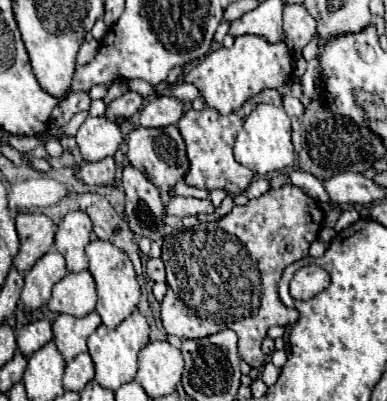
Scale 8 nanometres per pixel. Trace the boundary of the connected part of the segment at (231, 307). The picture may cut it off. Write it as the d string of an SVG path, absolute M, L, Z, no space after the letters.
M284 185L284 189L270 189L266 191L264 195L260 195L258 199L250 199L246 205L242 207L234 207L228 215L216 219L216 221L208 221L208 223L200 223L196 229L174 229L172 233L168 233L164 237L164 245L162 245L162 261L166 265L166 285L168 285L168 291L164 295L164 301L162 301L162 307L160 307L160 319L162 319L162 325L166 329L168 335L176 335L180 339L200 339L200 337L208 337L212 333L218 333L222 329L232 329L236 335L238 335L238 353L240 357L250 365L250 367L264 367L266 363L266 357L262 355L260 351L260 345L266 337L266 331L272 327L272 325L280 325L280 323L296 323L298 319L298 313L296 309L288 309L286 305L282 305L282 301L278 299L276 295L276 285L282 277L282 271L294 263L296 259L302 259L308 255L308 247L310 247L310 241L312 237L318 237L318 231L320 231L320 221L324 221L324 213L322 213L322 207L312 199L308 197L300 187L294 187L294 185Z

